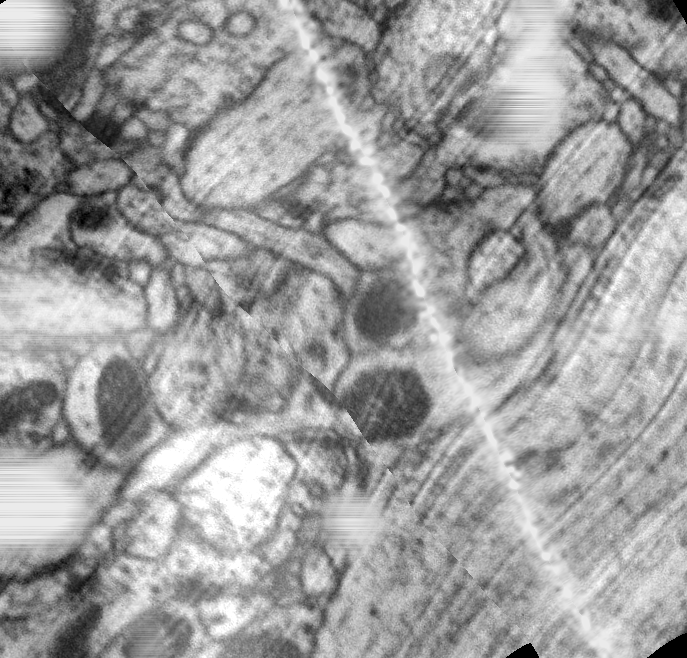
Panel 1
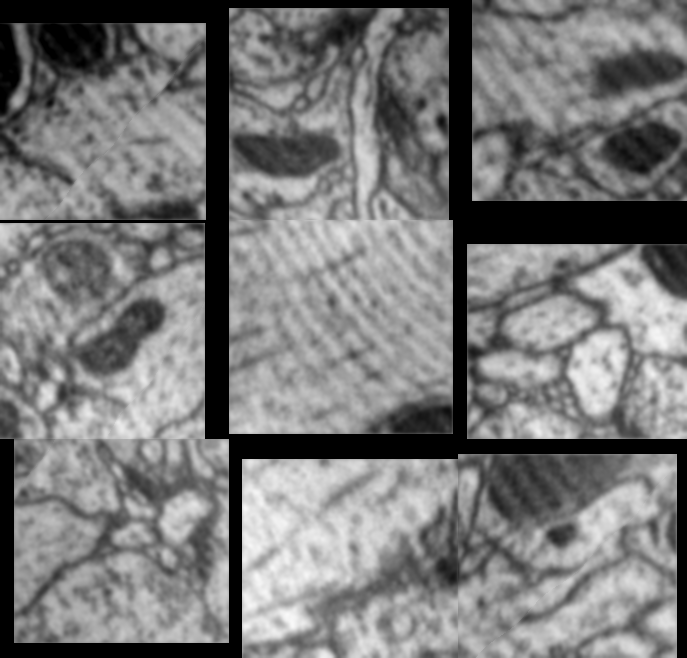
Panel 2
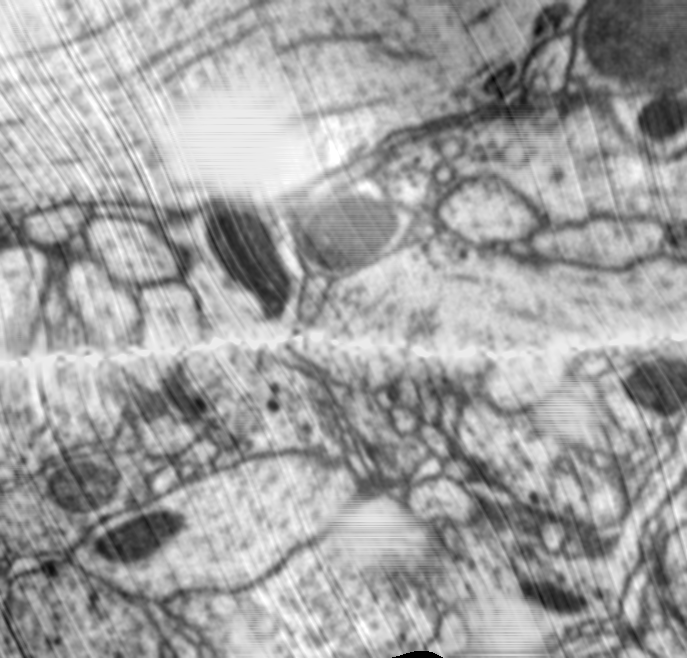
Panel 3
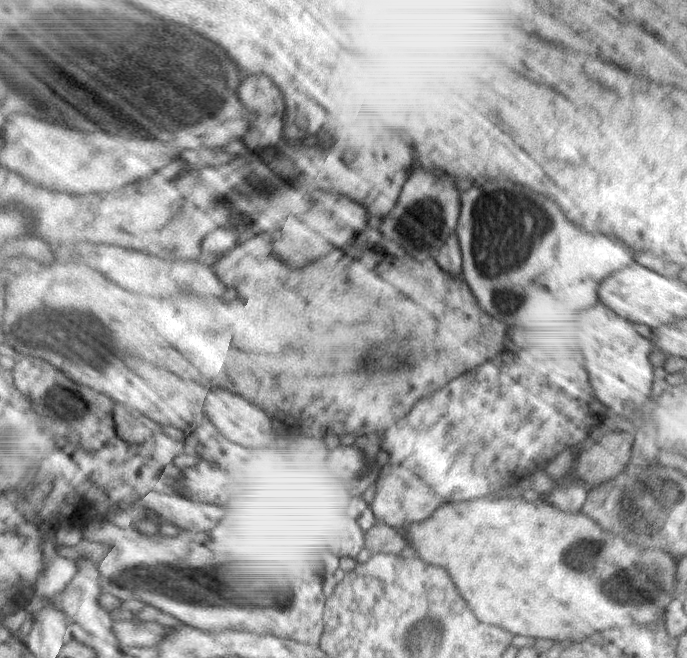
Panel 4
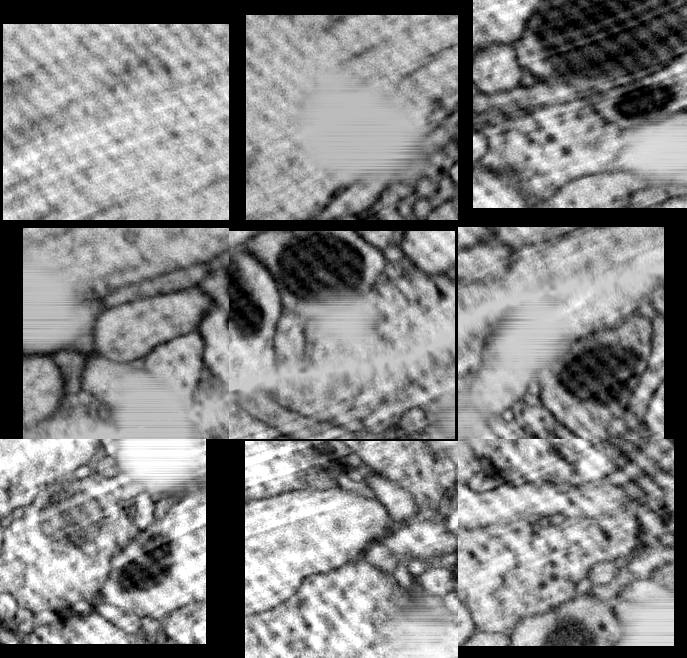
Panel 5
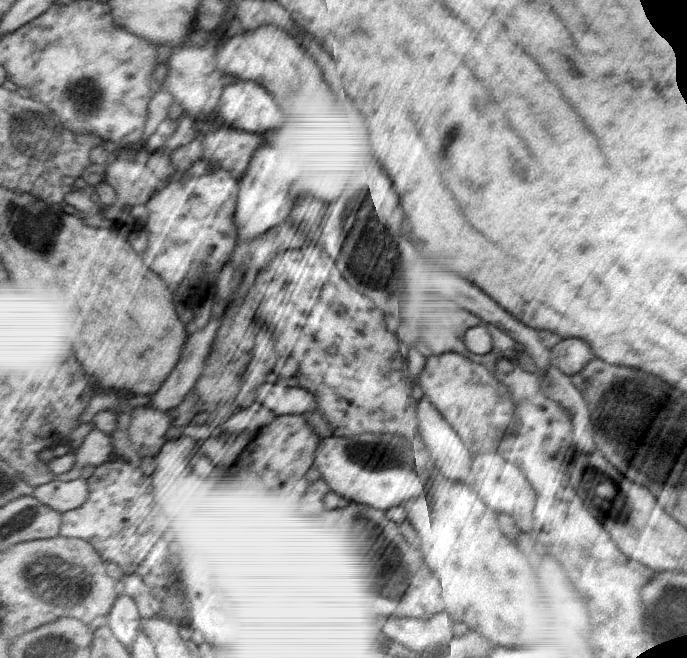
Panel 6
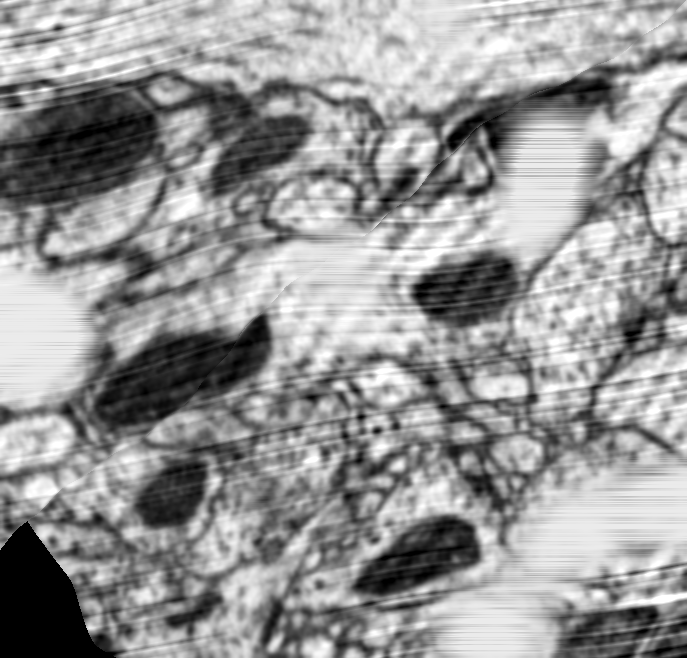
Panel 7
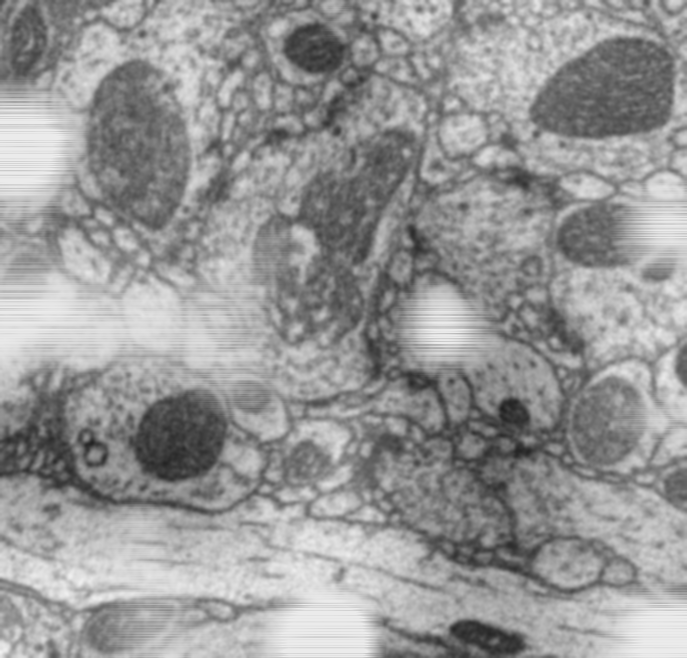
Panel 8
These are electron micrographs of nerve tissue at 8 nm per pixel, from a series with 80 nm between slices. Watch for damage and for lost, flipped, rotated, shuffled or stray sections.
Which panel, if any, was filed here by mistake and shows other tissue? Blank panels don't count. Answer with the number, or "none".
8

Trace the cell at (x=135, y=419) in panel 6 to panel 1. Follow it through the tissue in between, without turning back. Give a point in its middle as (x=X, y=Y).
(x=110, y=174)

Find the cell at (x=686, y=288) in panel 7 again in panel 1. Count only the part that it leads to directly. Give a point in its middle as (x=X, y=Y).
(x=397, y=159)

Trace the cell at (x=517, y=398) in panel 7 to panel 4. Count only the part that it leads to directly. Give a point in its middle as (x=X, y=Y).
(x=348, y=463)

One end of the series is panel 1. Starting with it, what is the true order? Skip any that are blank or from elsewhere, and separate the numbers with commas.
1, 6, 5, 3, 2, 4, 7

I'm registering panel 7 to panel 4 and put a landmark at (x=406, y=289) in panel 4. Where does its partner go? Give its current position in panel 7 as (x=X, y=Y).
(x=445, y=230)

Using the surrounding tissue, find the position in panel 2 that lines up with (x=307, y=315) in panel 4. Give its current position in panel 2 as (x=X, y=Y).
(x=132, y=131)

